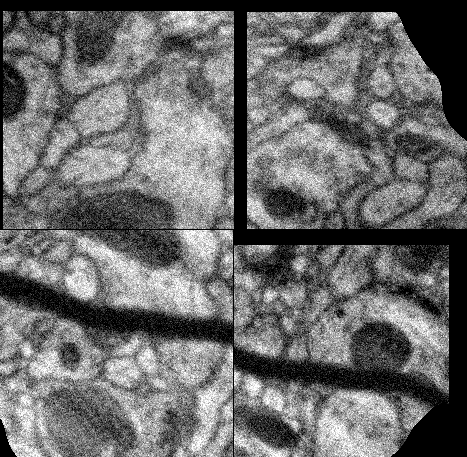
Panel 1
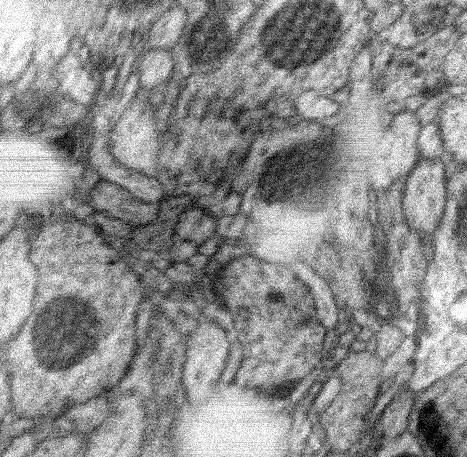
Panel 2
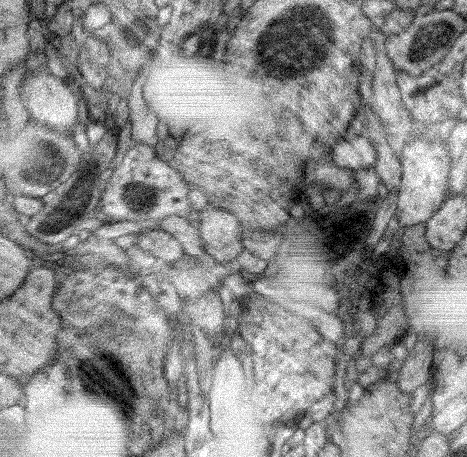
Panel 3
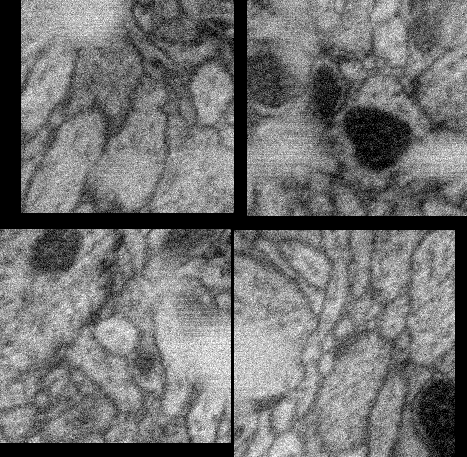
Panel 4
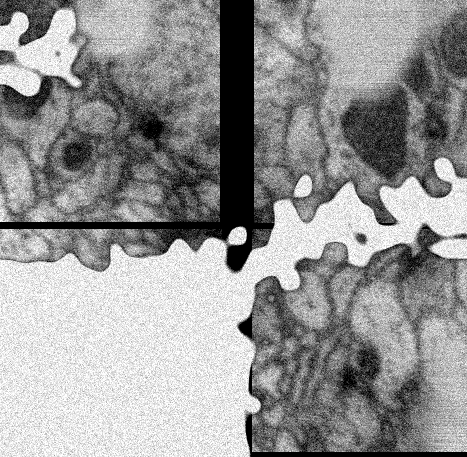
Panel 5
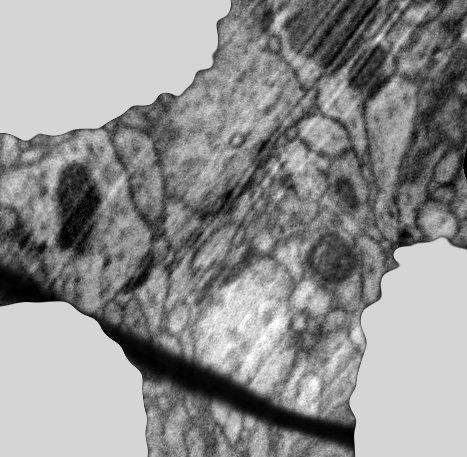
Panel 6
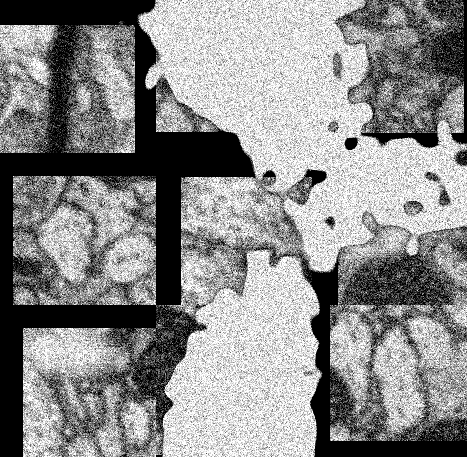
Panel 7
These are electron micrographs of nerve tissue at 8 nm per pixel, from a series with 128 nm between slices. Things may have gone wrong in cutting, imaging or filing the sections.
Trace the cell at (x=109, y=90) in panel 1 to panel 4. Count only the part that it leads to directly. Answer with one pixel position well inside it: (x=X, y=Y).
(x=203, y=420)

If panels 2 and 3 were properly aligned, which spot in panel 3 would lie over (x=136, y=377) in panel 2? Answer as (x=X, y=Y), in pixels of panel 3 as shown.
(x=178, y=444)

